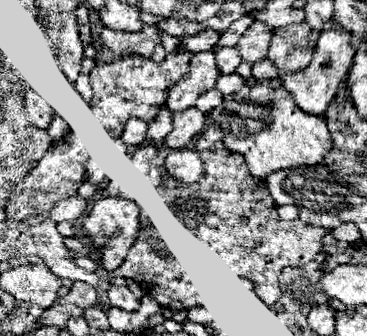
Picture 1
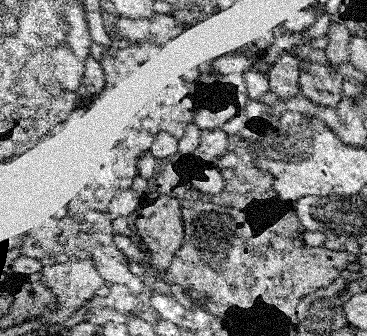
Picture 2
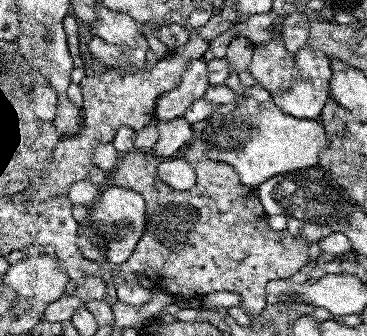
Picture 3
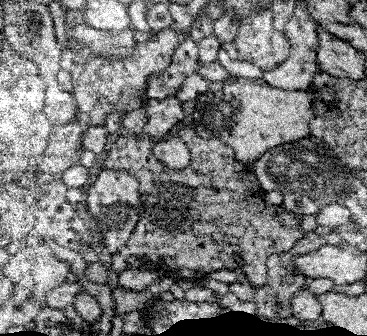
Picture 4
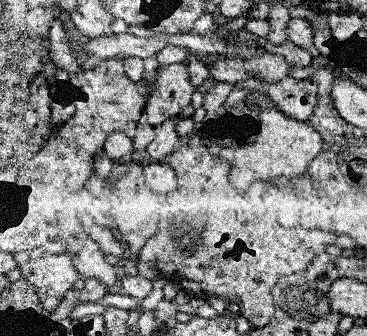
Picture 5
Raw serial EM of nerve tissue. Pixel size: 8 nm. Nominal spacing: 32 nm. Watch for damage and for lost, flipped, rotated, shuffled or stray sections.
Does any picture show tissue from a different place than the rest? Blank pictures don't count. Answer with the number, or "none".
none

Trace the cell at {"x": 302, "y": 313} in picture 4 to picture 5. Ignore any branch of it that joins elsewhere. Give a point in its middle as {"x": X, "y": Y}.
{"x": 324, "y": 330}

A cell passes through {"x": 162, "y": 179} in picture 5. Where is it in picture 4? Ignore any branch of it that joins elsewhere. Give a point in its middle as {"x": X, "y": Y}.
{"x": 172, "y": 151}

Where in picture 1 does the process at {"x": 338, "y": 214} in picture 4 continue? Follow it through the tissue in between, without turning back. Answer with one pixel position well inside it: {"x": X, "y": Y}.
{"x": 348, "y": 232}

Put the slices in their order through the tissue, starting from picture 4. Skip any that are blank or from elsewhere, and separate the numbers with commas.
4, 3, 1, 2, 5

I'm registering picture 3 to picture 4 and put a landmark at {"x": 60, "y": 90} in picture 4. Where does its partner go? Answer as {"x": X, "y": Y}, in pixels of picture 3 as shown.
{"x": 70, "y": 103}

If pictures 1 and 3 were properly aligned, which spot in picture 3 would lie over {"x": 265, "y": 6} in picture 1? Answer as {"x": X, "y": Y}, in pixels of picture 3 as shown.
{"x": 247, "y": 22}

